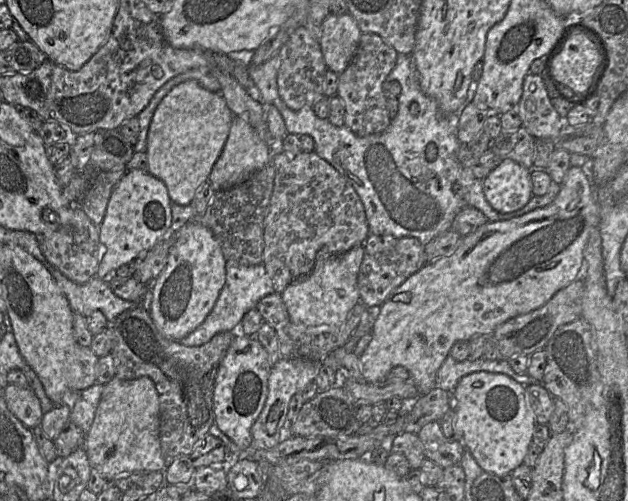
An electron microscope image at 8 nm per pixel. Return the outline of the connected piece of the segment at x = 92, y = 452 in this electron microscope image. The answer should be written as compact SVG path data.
M148 377L133 380L112 378L104 385L94 421L86 433L84 447L91 465L107 481L135 472L166 469L159 437L159 398L154 382Z

